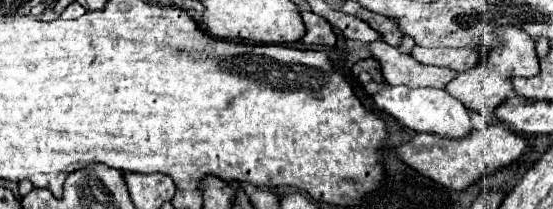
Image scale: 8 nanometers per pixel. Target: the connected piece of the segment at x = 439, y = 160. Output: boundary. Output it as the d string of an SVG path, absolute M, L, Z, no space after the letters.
M489 125L483 131L473 129L469 135L459 137L459 139L445 139L433 133L415 133L409 141L401 143L395 151L403 163L419 171L421 175L437 181L443 187L463 191L475 179L491 175L501 165L509 165L511 161L519 159L523 149L525 149L523 137L515 135L503 125Z

